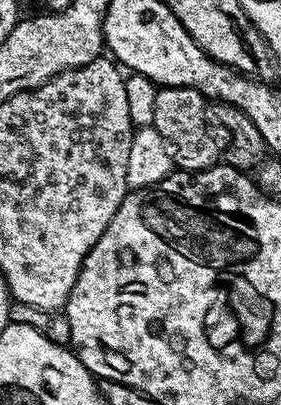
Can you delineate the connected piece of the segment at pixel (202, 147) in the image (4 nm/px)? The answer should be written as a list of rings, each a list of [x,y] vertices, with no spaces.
[[[162,87],[157,92],[152,127],[168,141],[174,164],[180,170],[206,171],[222,158],[227,131],[220,125],[214,126],[208,106],[210,107],[210,104],[205,96],[190,87]]]

